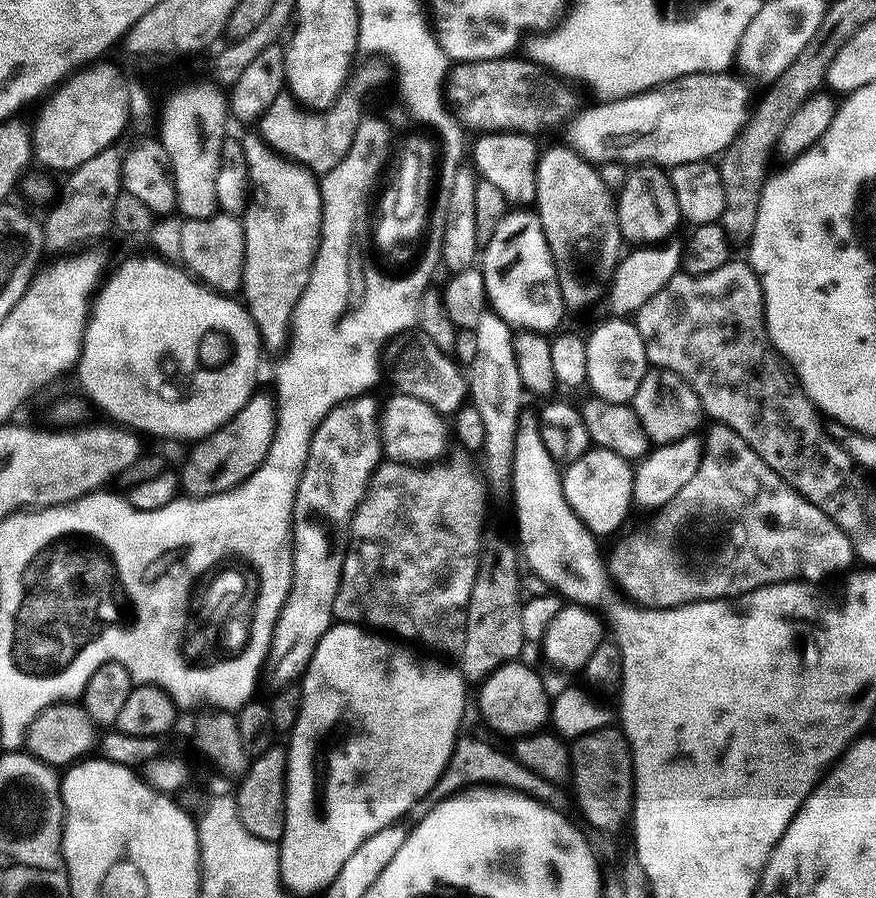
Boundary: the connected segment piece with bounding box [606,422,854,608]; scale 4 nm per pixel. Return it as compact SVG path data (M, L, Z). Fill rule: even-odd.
M715 422L709 423L709 425L708 433L702 436L702 451L698 470L694 470L694 478L690 478L690 482L686 482L686 486L682 486L682 490L678 490L678 494L674 494L674 498L670 498L670 502L655 509L653 516L656 517L645 528L640 528L637 532L630 533L625 540L618 541L616 549L612 552L612 557L610 555L607 557L606 567L611 579L618 585L619 591L621 588L628 595L625 597L629 601L639 604L641 608L681 608L683 604L696 604L700 600L739 598L748 595L756 588L764 588L767 584L820 582L823 576L832 576L835 572L842 571L841 573L843 573L845 570L851 569L853 567L852 560L854 561L852 543L846 534L842 534L842 530L838 530L836 523L830 518L826 518L826 514L822 514L822 510L818 510L818 506L806 502L806 498L802 498L802 494L794 491L782 477L774 474L774 470L770 470L770 466L766 466L766 462L762 462L762 458L758 458L758 454L754 454L754 450L750 450L750 446L734 429Z

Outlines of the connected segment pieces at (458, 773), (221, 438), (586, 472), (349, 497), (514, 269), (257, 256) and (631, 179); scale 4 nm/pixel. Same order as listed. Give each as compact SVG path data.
M467 734L461 735L452 748L452 754L448 760L448 765L444 769L440 780L431 788L428 798L431 803L439 803L449 796L455 795L463 791L466 787L477 784L495 784L505 786L510 790L517 790L535 797L541 803L549 804L549 807L561 809L565 807L566 798L563 794L564 790L559 785L554 785L550 781L542 778L536 772L529 770L513 755L508 755L492 746L490 743L480 739L472 738Z
M257 391L248 399L246 406L242 406L242 410L238 410L238 414L234 414L234 418L230 422L223 424L217 432L211 432L207 438L195 441L191 445L192 453L184 460L184 469L179 469L178 472L181 489L189 497L199 498L213 496L219 492L229 492L230 489L239 488L245 480L249 480L254 474L254 470L260 468L260 463L264 461L274 442L277 407L275 399L269 393L267 396L266 393Z
M589 447L582 458L567 465L562 472L564 497L589 532L603 538L616 532L624 524L628 511L633 511L632 474L634 468L627 460L605 448Z
M365 394L363 396L356 397L355 400L347 400L345 404L339 404L332 410L332 413L328 415L322 423L316 427L316 433L312 439L312 445L310 446L310 454L308 455L308 461L304 467L304 474L300 479L300 485L296 491L296 506L292 511L292 522L294 525L294 539L292 542L292 585L290 586L290 594L286 594L286 602L282 606L282 610L278 614L278 622L274 626L272 631L272 641L268 647L268 659L265 660L262 669L263 683L268 683L272 690L279 690L287 688L293 682L301 679L302 673L305 668L308 667L308 663L312 660L314 650L318 646L318 642L334 623L334 617L332 615L332 603L334 598L338 594L338 586L340 585L340 579L342 578L342 566L344 565L344 553L348 547L348 537L350 535L350 525L352 522L352 515L356 512L356 507L360 504L360 499L364 497L364 492L368 488L368 480L372 477L372 471L376 468L377 464L382 460L382 449L380 447L380 427L378 425L378 406L371 400L371 395Z
M509 210L505 212L502 222L498 222L498 230L494 230L494 234L483 245L482 260L483 256L484 285L491 311L516 330L552 334L561 327L560 319L566 315L562 290L558 286L558 274L552 261L550 246L544 237L540 217L535 211Z
M259 134L243 137L242 143L250 185L248 207L242 213L246 238L242 300L260 332L261 345L267 351L269 348L270 351L279 353L290 338L292 312L301 294L306 290L312 273L312 263L316 260L316 251L320 248L322 210L324 209L324 203L320 197L320 180L311 168L281 154Z
M636 166L628 173L628 178L620 193L616 196L616 213L620 235L632 246L659 246L676 232L676 227L682 224L682 217L678 210L678 198L674 198L674 186L671 175L659 166Z

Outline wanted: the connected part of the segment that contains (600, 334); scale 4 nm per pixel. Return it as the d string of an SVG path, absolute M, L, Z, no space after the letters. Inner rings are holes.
M611 319L602 321L592 333L587 333L584 341L587 387L592 388L593 397L615 404L631 404L634 394L638 394L638 386L642 386L642 378L650 370L646 346L631 319Z

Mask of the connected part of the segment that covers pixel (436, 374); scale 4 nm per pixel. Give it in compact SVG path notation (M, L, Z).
M416 334L396 352L392 360L392 384L397 393L426 402L441 414L455 414L468 396L468 381L461 365L449 353L438 350L430 338Z

